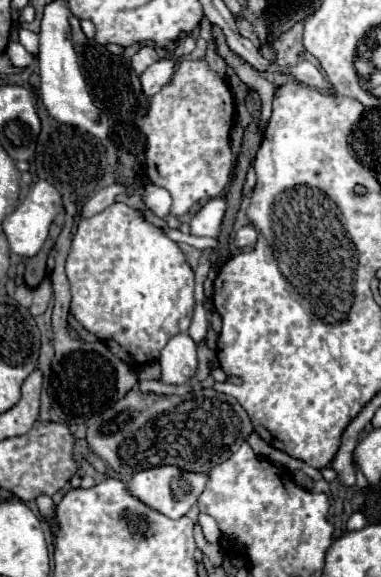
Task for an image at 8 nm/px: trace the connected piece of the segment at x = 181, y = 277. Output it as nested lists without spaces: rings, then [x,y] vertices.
[[[112,203],[106,211],[80,221],[66,275],[72,285],[74,317],[132,367],[156,361],[170,335],[188,331],[192,323],[194,271],[180,247],[126,203]]]

